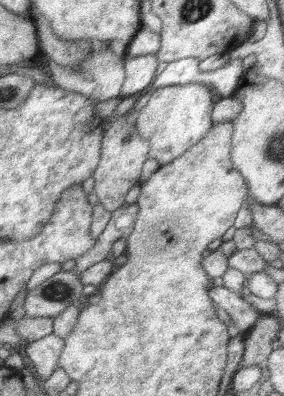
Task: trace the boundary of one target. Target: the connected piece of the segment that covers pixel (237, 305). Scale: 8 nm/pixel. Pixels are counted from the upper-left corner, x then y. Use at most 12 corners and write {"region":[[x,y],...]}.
{"region":[[224,286],[210,288],[208,298],[224,310],[240,336],[258,320],[244,294]]}

